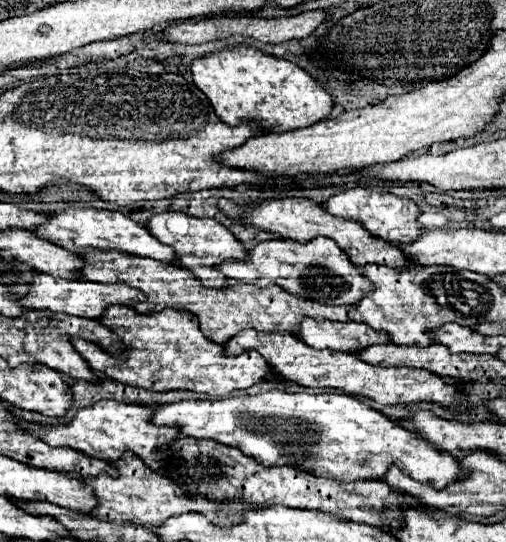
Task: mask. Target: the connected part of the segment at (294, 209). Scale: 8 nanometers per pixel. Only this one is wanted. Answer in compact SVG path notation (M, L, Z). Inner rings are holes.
M221 198L219 202L221 210L225 210L225 214L229 214L233 218L233 214L241 214L241 218L249 218L249 222L253 222L253 226L263 228L267 232L279 234L281 238L289 238L295 242L309 242L317 236L325 236L325 238L333 238L339 248L351 258L353 264L357 266L365 266L365 264L385 264L397 270L405 270L411 260L405 258L403 250L395 244L389 244L377 236L373 236L369 230L365 230L359 222L355 220L345 220L345 218L337 218L331 216L321 204L317 204L315 200L307 200L307 198L283 198L283 200L269 200L269 202L261 202L257 206L237 206L231 200Z

